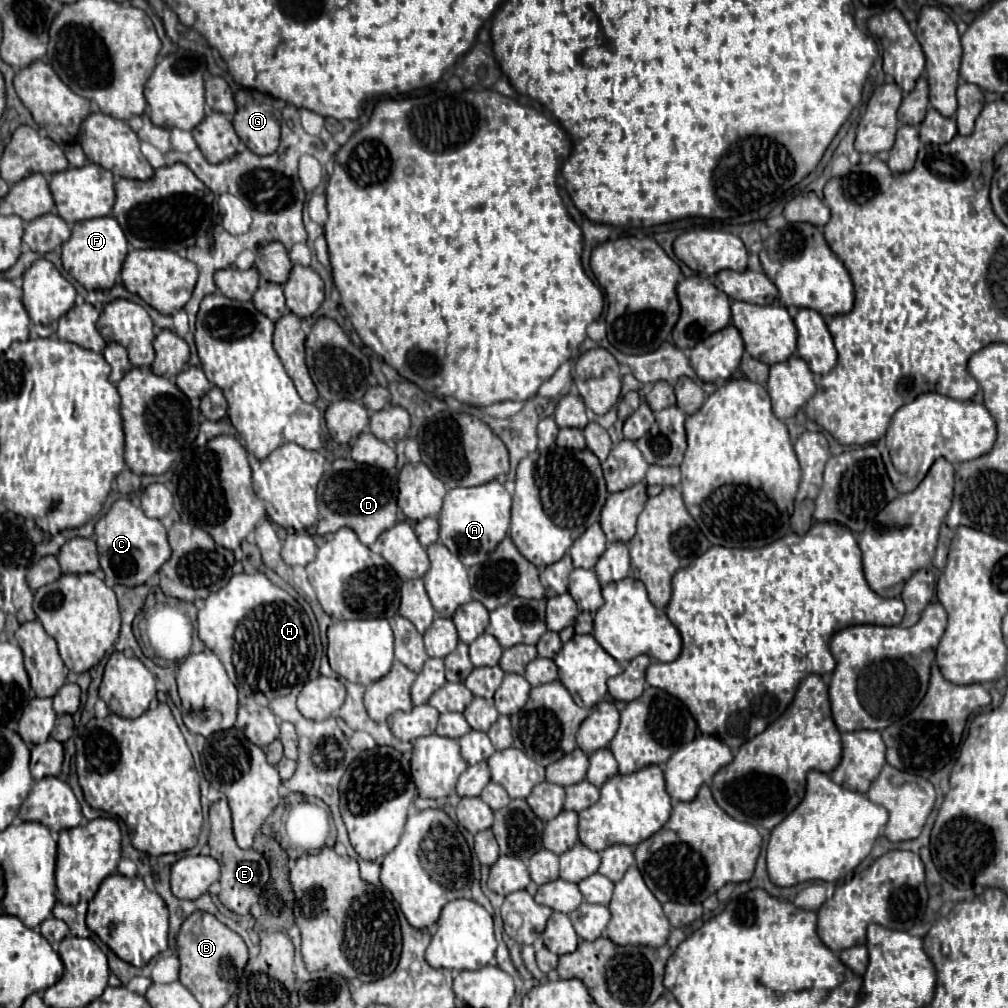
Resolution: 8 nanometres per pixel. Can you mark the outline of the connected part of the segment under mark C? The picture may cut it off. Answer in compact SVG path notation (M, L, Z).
M116 500L110 512L96 524L96 544L100 552L100 568L106 574L106 584L140 586L150 576L154 576L160 566L170 558L170 546L166 538L166 528L160 520L148 518L130 500Z

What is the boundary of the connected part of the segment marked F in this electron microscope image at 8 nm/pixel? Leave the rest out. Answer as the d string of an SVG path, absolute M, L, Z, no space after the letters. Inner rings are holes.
M112 216L92 218L74 224L70 240L62 246L62 264L64 270L74 276L86 290L108 290L116 284L128 250L128 240Z

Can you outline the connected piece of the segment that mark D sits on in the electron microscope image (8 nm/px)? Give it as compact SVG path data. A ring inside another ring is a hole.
M338 458L334 460L332 468L328 468L318 484L318 534L324 536L328 532L336 532L340 528L350 528L356 532L362 544L372 546L376 538L392 528L396 524L396 514L398 514L398 488L392 482L390 474L374 474L376 468L356 464L352 460ZM342 462L346 466L342 468Z

